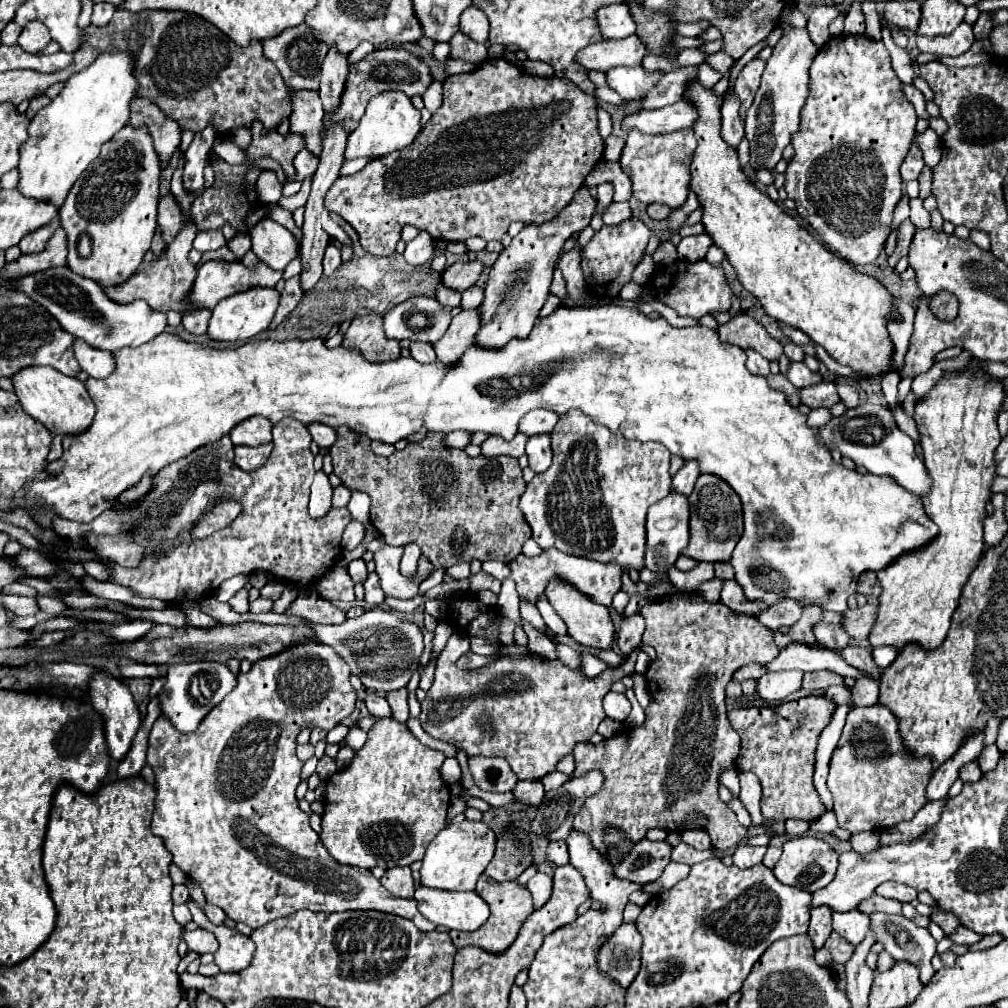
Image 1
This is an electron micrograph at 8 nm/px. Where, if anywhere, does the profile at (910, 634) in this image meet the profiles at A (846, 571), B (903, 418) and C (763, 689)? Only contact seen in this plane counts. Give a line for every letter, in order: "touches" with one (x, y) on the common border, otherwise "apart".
A: touches (924, 544)
B: touches (917, 429)
C: apart

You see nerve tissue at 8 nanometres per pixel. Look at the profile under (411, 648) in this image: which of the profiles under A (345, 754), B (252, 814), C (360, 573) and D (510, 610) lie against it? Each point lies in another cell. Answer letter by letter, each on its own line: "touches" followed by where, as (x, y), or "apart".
A: apart
B: touches (335, 652)
C: apart
D: apart

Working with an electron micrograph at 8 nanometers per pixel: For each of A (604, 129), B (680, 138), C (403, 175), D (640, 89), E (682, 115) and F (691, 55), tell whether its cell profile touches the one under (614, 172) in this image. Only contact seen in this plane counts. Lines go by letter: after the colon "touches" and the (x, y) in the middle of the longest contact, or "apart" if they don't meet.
A: apart
B: touches (627, 176)
C: touches (591, 170)
D: apart
E: apart
F: apart

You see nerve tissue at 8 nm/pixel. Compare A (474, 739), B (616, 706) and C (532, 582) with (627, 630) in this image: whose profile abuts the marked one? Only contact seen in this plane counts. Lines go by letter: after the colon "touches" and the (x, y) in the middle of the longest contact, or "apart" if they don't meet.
A: touches (632, 650)
B: apart
C: apart

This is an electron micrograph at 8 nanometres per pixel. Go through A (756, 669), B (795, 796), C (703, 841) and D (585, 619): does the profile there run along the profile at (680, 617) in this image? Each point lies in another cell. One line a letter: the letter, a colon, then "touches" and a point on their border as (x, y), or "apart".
A: touches (745, 665)
B: touches (737, 734)
C: touches (709, 837)
D: apart

